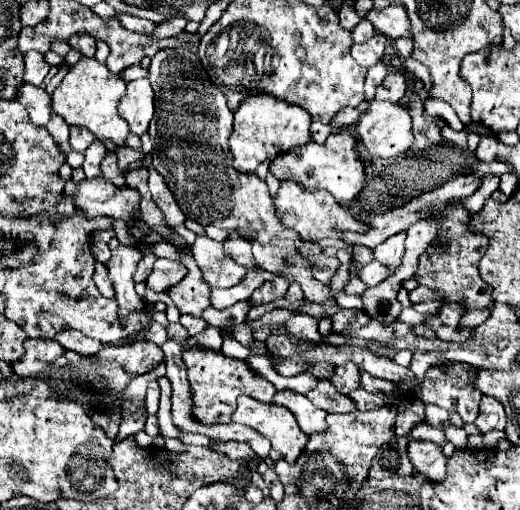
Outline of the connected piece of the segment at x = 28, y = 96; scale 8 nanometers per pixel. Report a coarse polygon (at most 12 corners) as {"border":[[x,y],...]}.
{"border":[[18,87],[16,101],[36,125],[50,119],[50,97],[44,87]]}

